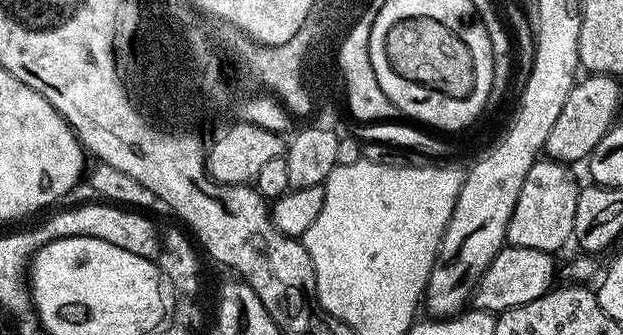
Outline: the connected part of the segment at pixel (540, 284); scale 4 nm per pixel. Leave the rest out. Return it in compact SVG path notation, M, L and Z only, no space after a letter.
M509 244L503 246L492 264L488 264L488 268L482 273L482 278L474 289L473 305L487 312L512 312L517 306L544 296L555 285L554 258L555 255L549 250L520 248Z

